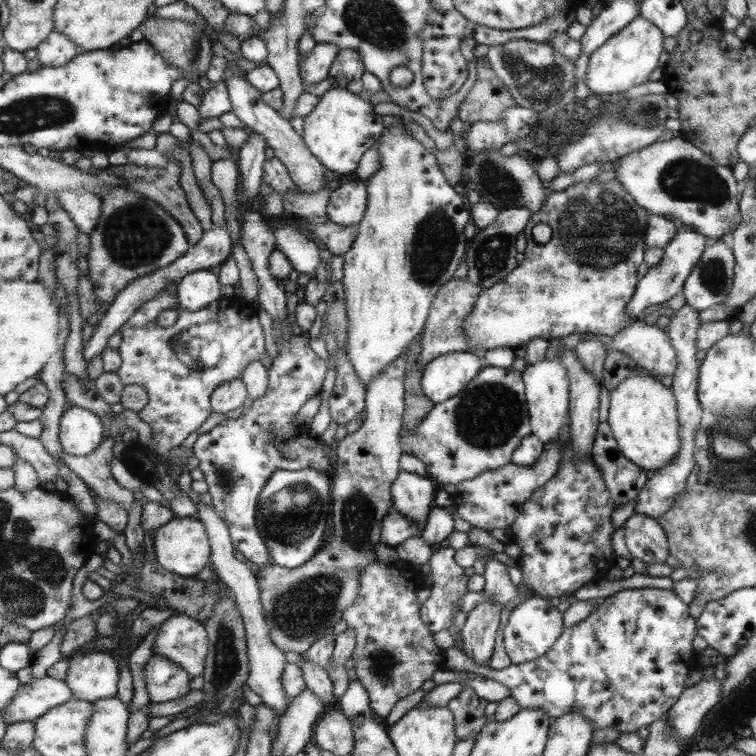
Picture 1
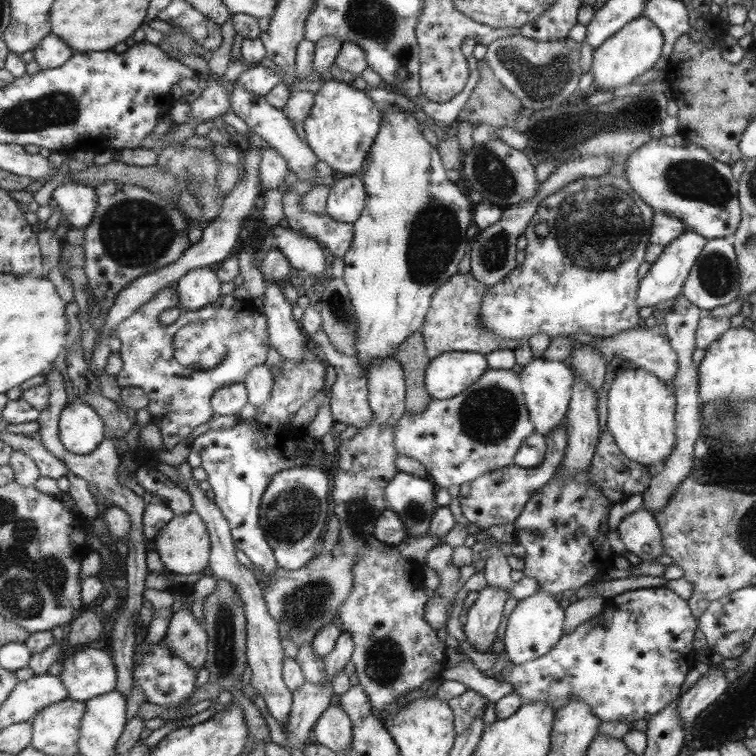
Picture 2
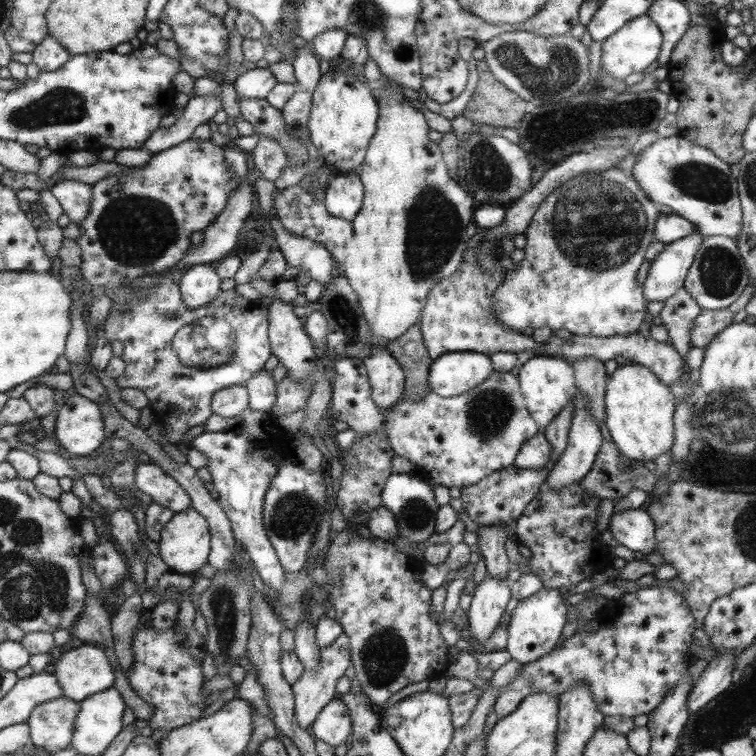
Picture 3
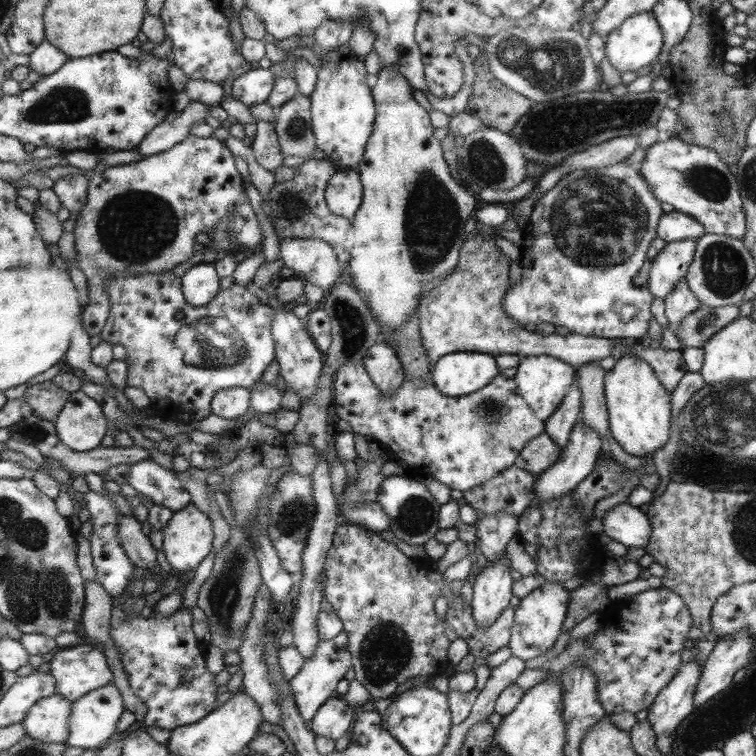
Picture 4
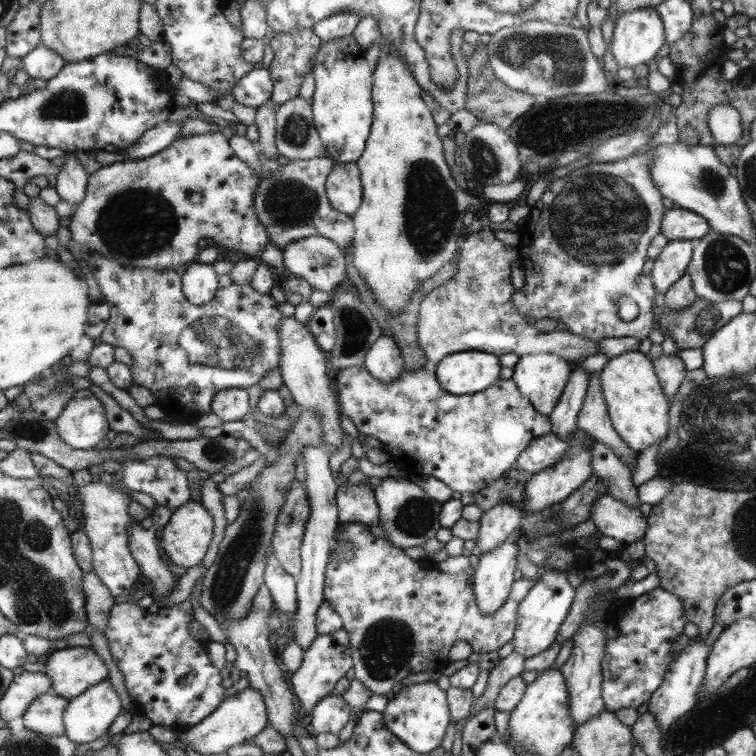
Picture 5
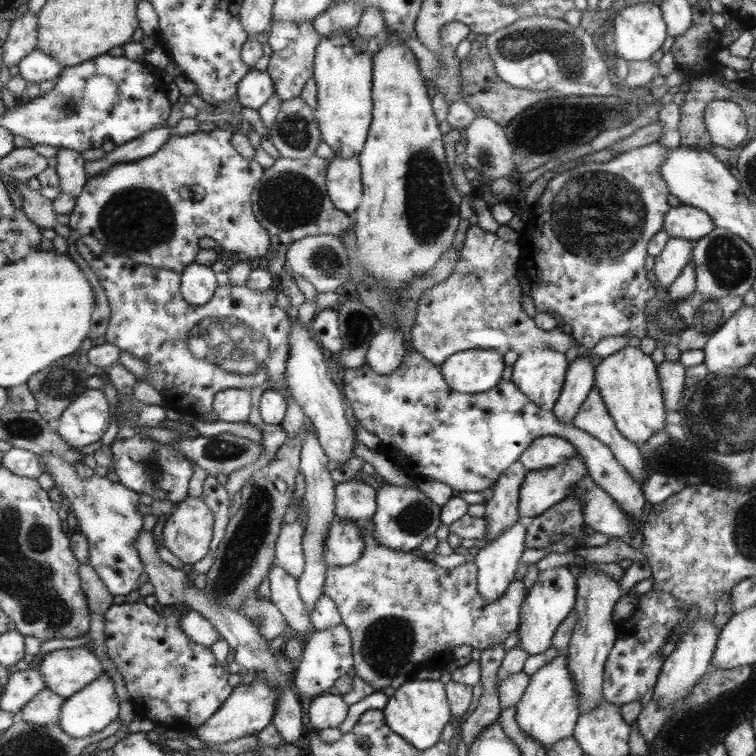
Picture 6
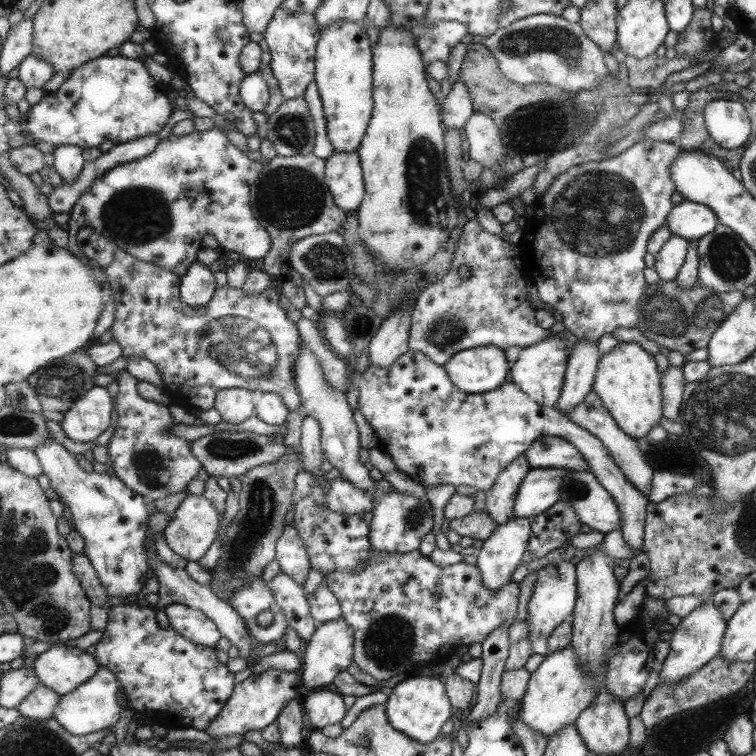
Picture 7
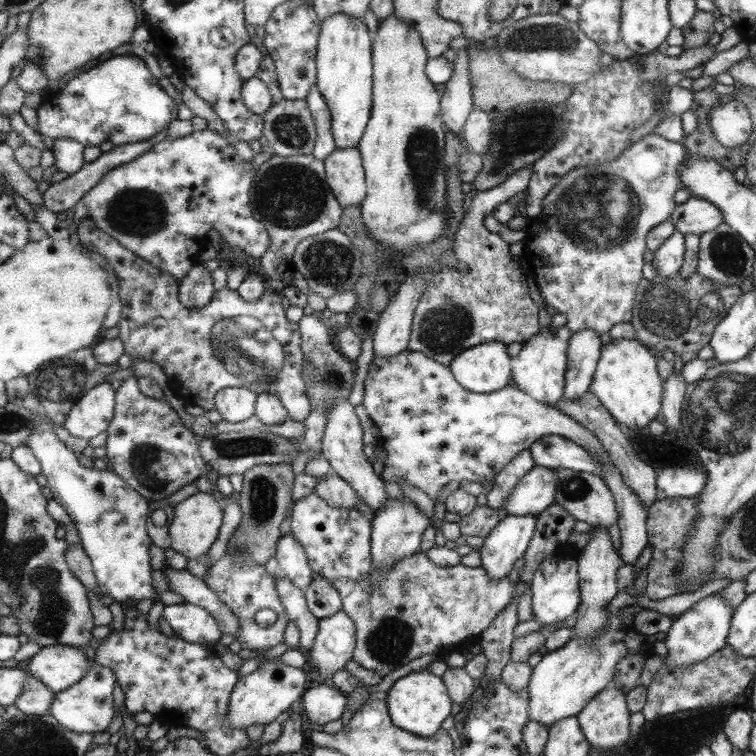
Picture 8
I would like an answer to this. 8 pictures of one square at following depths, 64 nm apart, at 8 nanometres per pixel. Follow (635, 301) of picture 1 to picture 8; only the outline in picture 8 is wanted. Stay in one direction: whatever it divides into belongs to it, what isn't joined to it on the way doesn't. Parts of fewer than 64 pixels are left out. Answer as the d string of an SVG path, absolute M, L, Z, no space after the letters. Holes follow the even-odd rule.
M674 231L654 253L653 267L658 275L672 279L679 275L683 263L686 262L686 240L682 232Z

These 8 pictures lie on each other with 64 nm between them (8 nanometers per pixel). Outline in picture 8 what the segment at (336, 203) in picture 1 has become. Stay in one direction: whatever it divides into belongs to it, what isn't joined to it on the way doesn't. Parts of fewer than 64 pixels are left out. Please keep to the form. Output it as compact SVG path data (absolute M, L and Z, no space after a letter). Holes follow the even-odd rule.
M358 147L337 148L324 162L327 183L343 209L361 204L367 196L367 181Z

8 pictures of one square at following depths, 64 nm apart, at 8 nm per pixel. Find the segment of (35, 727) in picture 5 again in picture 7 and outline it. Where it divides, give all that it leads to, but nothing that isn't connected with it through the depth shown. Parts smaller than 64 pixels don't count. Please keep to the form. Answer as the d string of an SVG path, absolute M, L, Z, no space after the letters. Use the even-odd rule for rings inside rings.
M41 684L40 687L36 687L30 693L28 700L20 705L19 710L24 717L32 720L50 720L54 719L56 707L59 703L59 693Z

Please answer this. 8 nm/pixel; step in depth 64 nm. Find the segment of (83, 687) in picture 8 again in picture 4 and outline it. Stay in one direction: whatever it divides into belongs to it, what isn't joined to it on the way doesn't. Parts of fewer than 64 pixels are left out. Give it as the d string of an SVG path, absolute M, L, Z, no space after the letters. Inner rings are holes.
M107 684L106 687L96 689L88 693L82 699L76 700L72 704L70 719L68 719L68 728L70 734L66 740L68 747L82 748L83 751L93 750L97 752L100 745L110 740L116 734L116 726L120 722L120 717L124 714L124 704L122 696L116 686Z

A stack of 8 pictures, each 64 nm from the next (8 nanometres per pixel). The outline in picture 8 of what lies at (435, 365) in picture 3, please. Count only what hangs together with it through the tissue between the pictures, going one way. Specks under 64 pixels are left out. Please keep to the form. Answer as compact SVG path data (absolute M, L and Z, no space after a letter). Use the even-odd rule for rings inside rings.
M486 342L460 352L449 366L462 388L486 394L508 386L511 362L506 345L502 342Z

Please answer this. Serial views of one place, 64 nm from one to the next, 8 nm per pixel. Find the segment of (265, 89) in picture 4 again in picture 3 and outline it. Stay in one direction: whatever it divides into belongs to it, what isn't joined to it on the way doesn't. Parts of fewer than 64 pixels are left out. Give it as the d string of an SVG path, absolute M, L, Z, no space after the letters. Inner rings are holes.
M269 67L241 70L233 83L238 97L266 98L277 85L277 77Z

